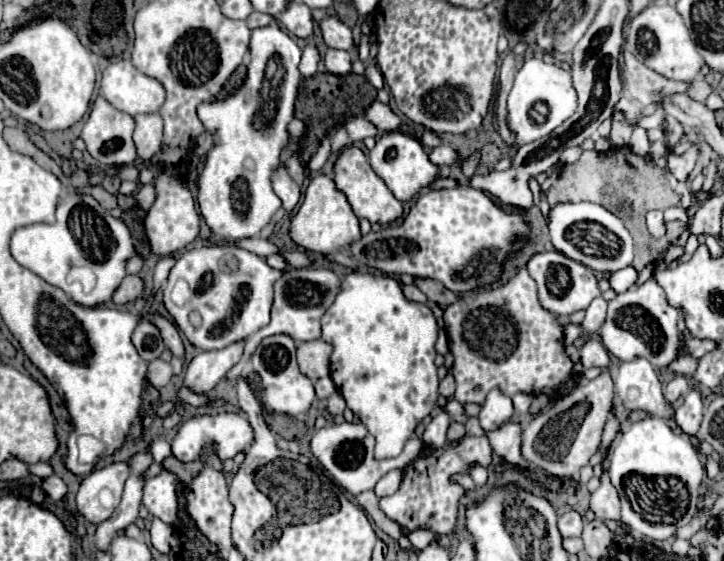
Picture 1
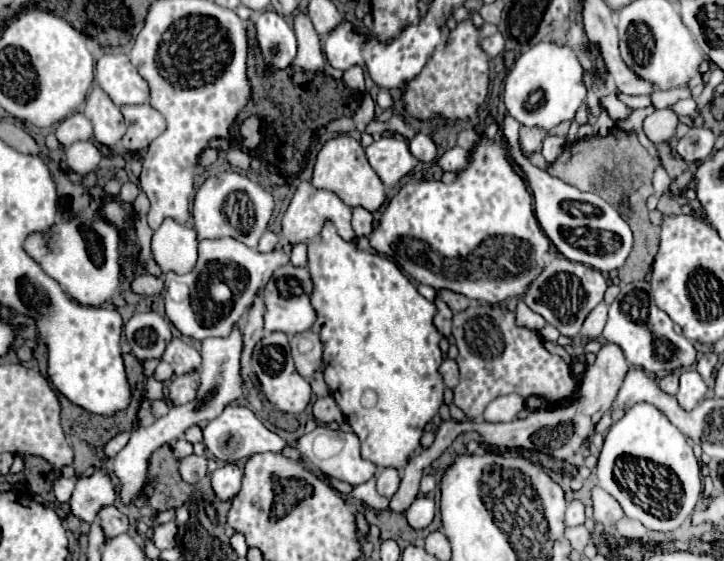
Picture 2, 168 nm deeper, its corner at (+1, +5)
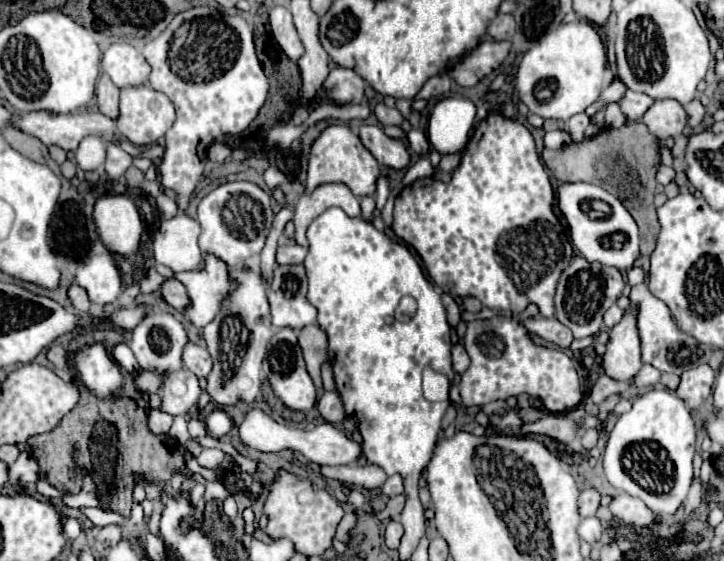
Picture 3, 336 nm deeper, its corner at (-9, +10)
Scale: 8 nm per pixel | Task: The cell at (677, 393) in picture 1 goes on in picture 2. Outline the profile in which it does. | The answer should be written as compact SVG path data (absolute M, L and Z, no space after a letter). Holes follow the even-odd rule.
M675 371L675 373L669 373L663 379L659 379L659 389L667 395L675 395L679 389L679 373Z

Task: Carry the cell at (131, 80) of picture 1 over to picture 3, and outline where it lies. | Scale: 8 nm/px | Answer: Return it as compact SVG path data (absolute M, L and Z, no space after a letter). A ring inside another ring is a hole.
M111 44L103 54L101 66L117 88L143 86L149 82L151 74L151 66L131 44Z

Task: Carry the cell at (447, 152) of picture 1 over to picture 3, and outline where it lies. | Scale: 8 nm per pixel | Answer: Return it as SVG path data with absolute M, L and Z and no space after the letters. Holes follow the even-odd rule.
M411 130L407 134L407 140L409 140L409 150L419 154L419 156L427 156L429 150L431 150L431 144L427 140L427 134L421 132L421 130Z

